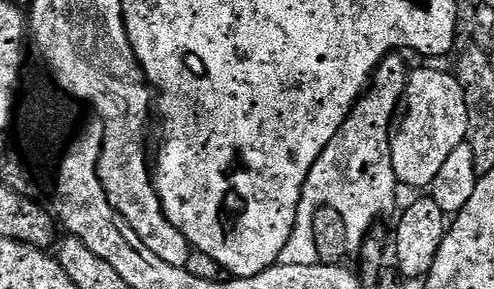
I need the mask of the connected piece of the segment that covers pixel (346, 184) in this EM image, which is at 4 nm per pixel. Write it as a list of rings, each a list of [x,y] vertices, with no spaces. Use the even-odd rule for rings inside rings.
[[[388,54],[372,74],[367,88],[359,101],[352,106],[350,115],[342,123],[338,135],[330,139],[326,151],[318,155],[298,203],[297,226],[311,222],[314,211],[329,205],[346,223],[349,250],[359,250],[365,237],[374,226],[396,205],[398,182],[394,175],[394,163],[390,155],[394,118],[404,99],[404,88],[408,82],[409,68],[401,54]]]

